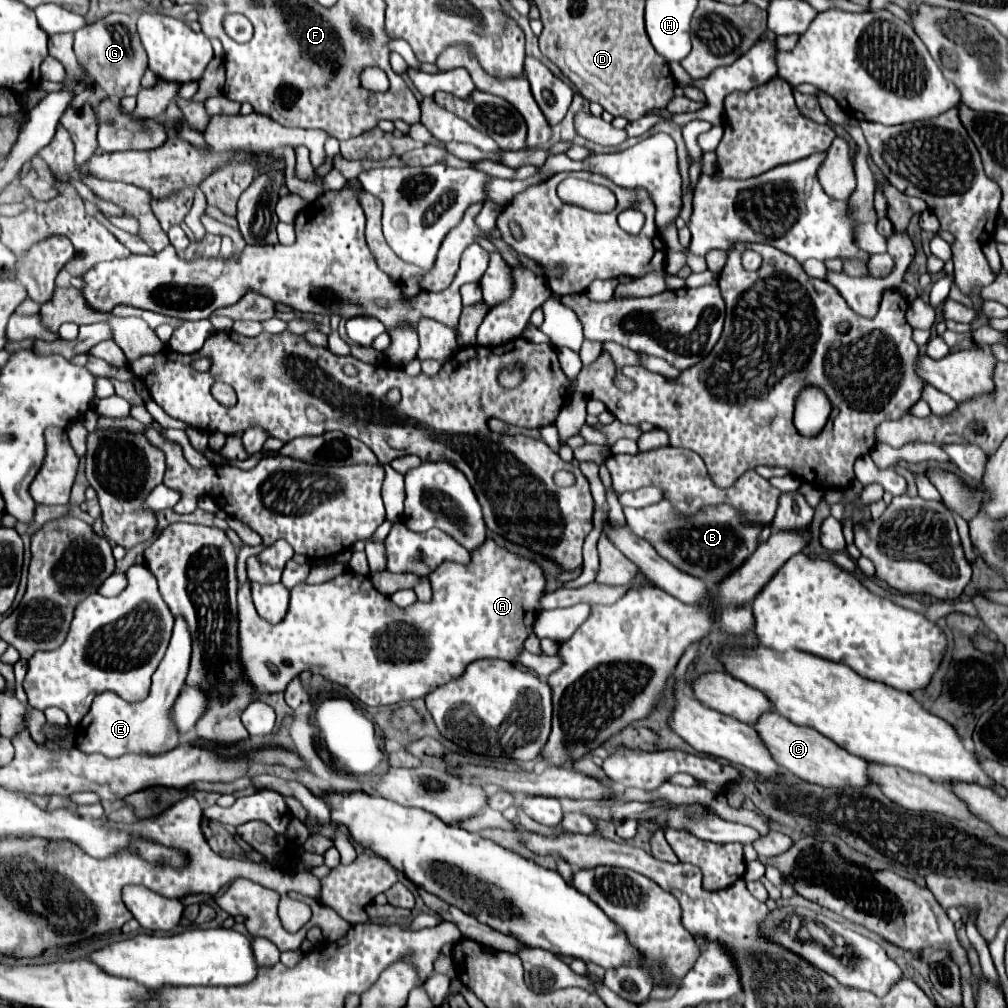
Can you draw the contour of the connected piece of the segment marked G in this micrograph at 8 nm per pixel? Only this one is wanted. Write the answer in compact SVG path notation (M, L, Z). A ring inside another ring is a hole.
M112 13L94 25L82 27L74 33L74 53L76 57L92 57L88 61L88 71L100 89L106 91L108 97L122 99L126 95L136 95L140 91L140 77L146 69L146 53L140 43L136 21L126 13Z

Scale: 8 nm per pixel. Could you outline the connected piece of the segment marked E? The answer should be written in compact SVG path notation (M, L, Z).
M176 619L174 633L168 645L168 651L158 665L156 673L152 675L152 687L146 699L128 703L120 699L112 691L104 691L94 697L92 709L76 727L76 747L82 753L102 753L110 759L120 757L124 753L138 753L138 755L160 755L176 749L180 745L180 733L172 719L172 709L180 691L186 683L188 663L190 663L190 637L184 619Z

